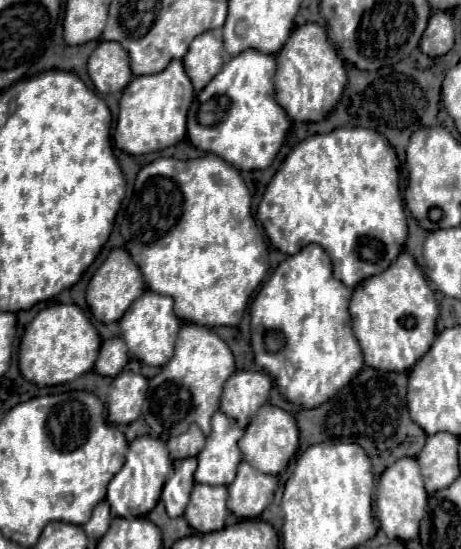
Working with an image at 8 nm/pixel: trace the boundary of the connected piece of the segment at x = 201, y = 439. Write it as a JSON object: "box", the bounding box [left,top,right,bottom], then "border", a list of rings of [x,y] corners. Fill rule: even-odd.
{"box":[167,424,205,460],"border":[[[191,424],[191,428],[189,428],[185,434],[169,438],[167,448],[169,448],[171,458],[177,460],[177,458],[197,456],[197,454],[203,450],[203,444],[205,444],[205,436],[203,436],[203,432],[199,430],[197,424]]]}

